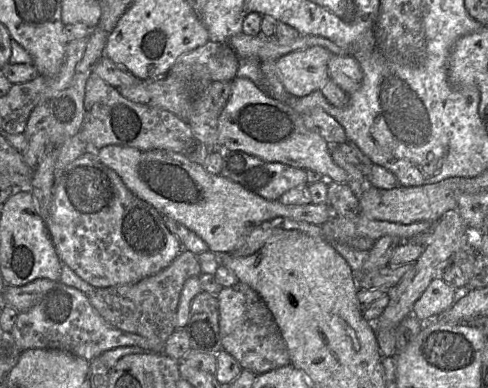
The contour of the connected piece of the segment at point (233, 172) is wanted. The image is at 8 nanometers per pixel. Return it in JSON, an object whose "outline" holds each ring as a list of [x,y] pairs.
{"outline":[[[242,151],[223,153],[221,175],[266,200],[279,200],[288,190],[308,185],[303,169],[265,162]]]}

